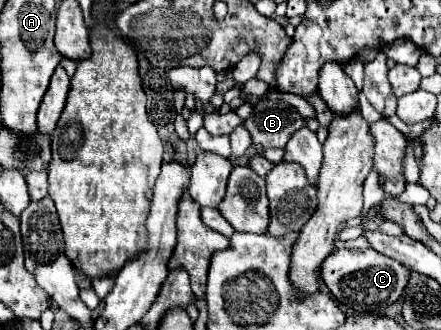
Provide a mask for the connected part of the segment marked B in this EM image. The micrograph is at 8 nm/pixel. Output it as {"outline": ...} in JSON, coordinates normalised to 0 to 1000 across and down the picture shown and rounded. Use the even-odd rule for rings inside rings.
{"outline":[[[592,306],[574,324],[569,355],[560,355],[546,379],[569,403],[578,445],[615,452],[646,445],[655,415],[673,391],[692,385],[692,367],[660,318]]]}

